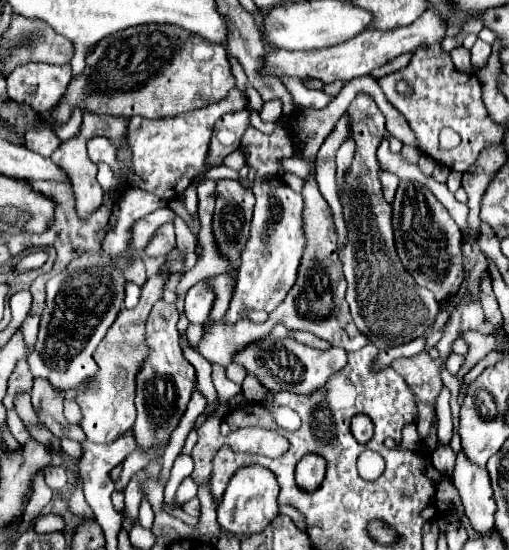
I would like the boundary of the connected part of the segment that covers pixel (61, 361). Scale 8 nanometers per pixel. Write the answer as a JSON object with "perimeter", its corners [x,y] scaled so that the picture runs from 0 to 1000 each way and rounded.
{"perimeter":[[[255,345],[255,353],[244,353],[236,367],[236,393],[228,411],[208,425],[200,455],[193,462],[161,462],[130,484],[122,498],[110,498],[90,516],[90,564],[79,585],[79,607],[75,622],[67,629],[67,640],[55,647],[55,665],[67,684],[98,691],[114,709],[145,713],[153,702],[169,698],[185,687],[189,665],[185,665],[185,636],[196,625],[196,618],[208,611],[212,596],[228,582],[232,567],[244,553],[244,516],[248,509],[232,495],[232,487],[220,480],[224,465],[255,458],[251,436],[255,436],[255,411],[306,382],[318,378],[322,367],[314,360],[283,345]]]}

